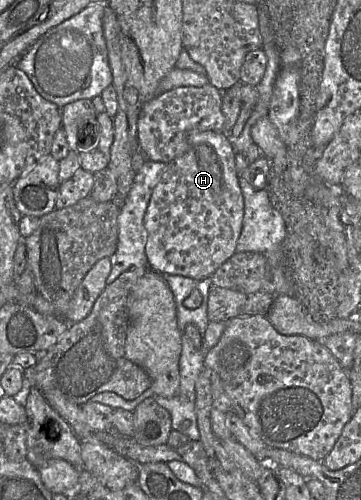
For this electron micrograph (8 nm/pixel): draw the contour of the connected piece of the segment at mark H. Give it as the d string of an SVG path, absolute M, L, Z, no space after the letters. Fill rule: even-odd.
M191 130L189 149L167 164L153 190L144 225L148 233L145 253L149 269L162 275L173 274L202 280L212 276L236 253L245 214L244 197L236 168L236 151L228 134L215 131Z

